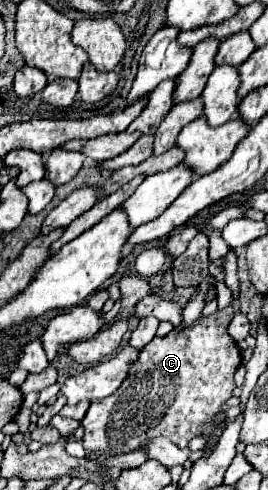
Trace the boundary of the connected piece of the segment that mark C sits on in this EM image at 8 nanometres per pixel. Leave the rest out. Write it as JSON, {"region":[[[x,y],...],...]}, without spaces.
{"region":[[[230,249],[224,255],[224,283],[226,287],[232,291],[232,303],[224,309],[216,309],[212,315],[202,315],[194,325],[190,327],[178,327],[176,331],[170,331],[166,337],[154,337],[154,341],[150,341],[142,351],[138,361],[132,365],[126,381],[122,381],[120,389],[116,393],[112,393],[110,397],[102,399],[102,401],[94,401],[86,413],[86,417],[82,419],[82,427],[86,431],[82,443],[86,453],[98,451],[104,455],[122,455],[122,453],[130,453],[134,449],[138,449],[138,445],[150,437],[168,437],[174,445],[178,447],[186,447],[188,441],[192,437],[204,435],[208,439],[206,447],[204,447],[204,457],[208,457],[218,439],[214,435],[216,427],[224,427],[224,421],[214,423],[214,417],[218,413],[222,413],[224,403],[232,397],[232,389],[234,385],[234,373],[242,361],[240,349],[236,347],[234,339],[228,335],[228,323],[232,321],[234,315],[234,301],[238,297],[238,275],[236,275],[236,253]]]}

